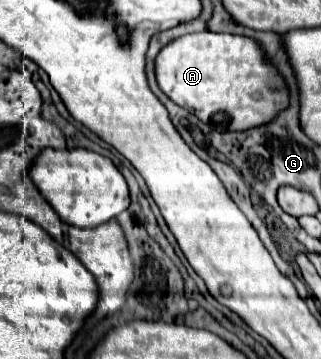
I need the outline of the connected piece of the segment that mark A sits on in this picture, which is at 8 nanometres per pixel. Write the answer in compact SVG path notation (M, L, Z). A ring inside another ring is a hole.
M204 31L174 39L156 57L156 79L160 89L176 105L192 111L202 123L208 123L216 131L246 131L260 127L274 121L280 111L288 109L288 99L276 99L274 91L276 83L282 81L282 75L272 63L268 63L268 57L260 43L242 35Z

